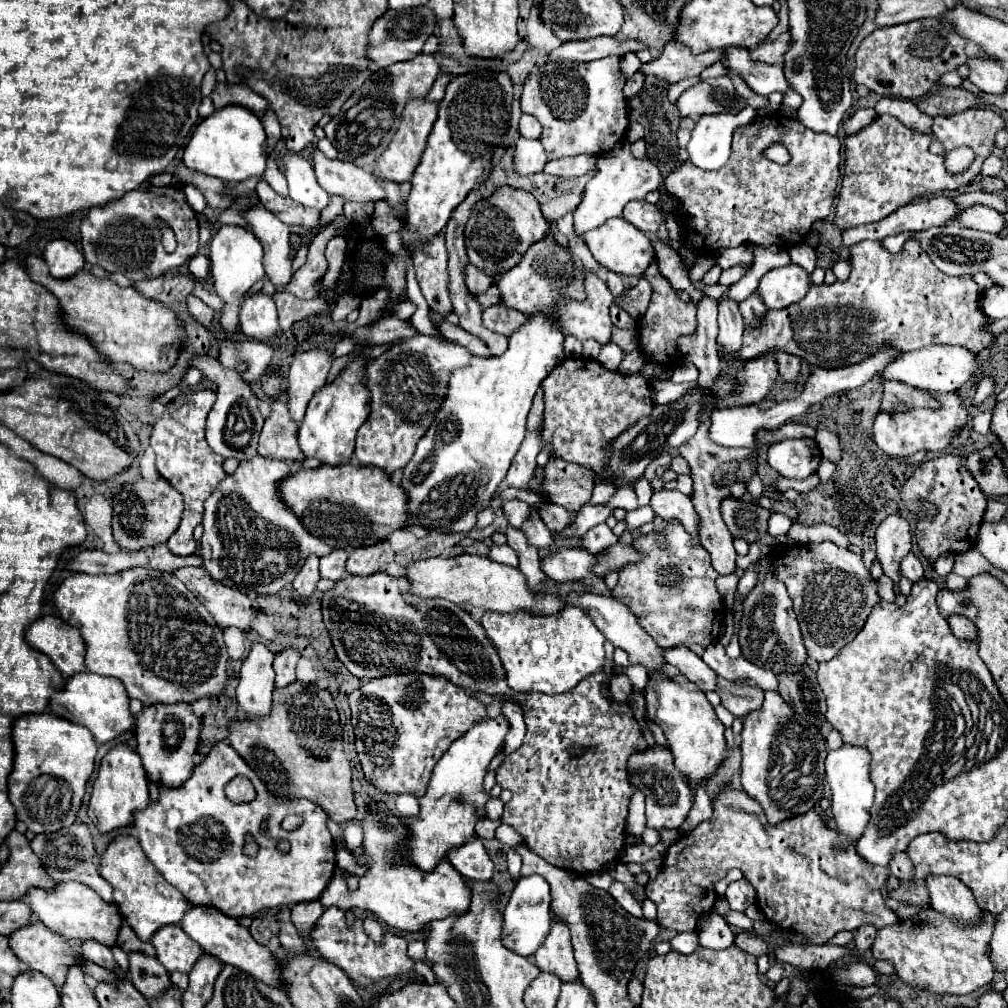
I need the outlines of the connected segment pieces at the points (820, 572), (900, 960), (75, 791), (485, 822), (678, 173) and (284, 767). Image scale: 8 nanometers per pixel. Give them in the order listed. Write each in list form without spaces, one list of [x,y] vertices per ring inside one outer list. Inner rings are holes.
[[[832,541],[812,545],[784,545],[770,549],[774,575],[788,589],[794,613],[802,629],[808,657],[824,663],[848,645],[864,627],[872,607],[880,601],[878,585],[868,573],[858,553],[836,547]]]
[[[926,909],[896,925],[878,929],[872,955],[874,959],[890,959],[896,967],[896,975],[904,983],[912,983],[930,993],[972,993],[984,985],[990,985],[994,977],[988,961],[994,921],[996,917],[992,917],[992,913],[984,913],[984,925],[976,925],[976,929],[956,929],[948,917],[940,917],[940,913]]]
[[[50,713],[20,717],[12,729],[12,739],[14,771],[8,777],[8,789],[18,819],[26,823],[32,833],[66,829],[76,821],[86,783],[94,773],[98,743],[88,729]]]
[[[484,817],[476,823],[476,835],[480,839],[494,839],[494,831],[496,831],[498,825],[500,825],[500,821],[492,821],[492,819]]]
[[[782,111],[758,117],[756,121],[738,127],[734,131],[732,155],[728,159],[728,165],[718,171],[702,171],[696,169],[692,163],[684,163],[666,179],[668,193],[678,201],[678,219],[684,225],[684,239],[692,245],[694,251],[700,253],[738,245],[800,245],[810,233],[812,223],[818,219],[826,219],[832,209],[840,177],[840,149],[842,145],[838,137],[826,133],[812,133],[798,119],[788,117]],[[774,143],[782,143],[788,149],[790,163],[778,165],[764,157],[764,151]]]
[[[302,683],[276,689],[270,717],[234,721],[228,739],[260,781],[270,787],[270,793],[280,799],[304,797],[320,805],[336,823],[346,823],[356,817],[350,763],[342,751],[342,727],[332,695],[326,689]]]

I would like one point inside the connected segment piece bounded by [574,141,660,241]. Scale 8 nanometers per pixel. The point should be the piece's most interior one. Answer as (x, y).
(620, 178)

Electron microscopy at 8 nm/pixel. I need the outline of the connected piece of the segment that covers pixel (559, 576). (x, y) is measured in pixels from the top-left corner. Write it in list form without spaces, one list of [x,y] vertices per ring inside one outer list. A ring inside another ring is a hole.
[[[564,547],[548,555],[546,559],[540,561],[540,569],[544,571],[546,577],[554,581],[588,581],[588,591],[600,593],[600,595],[612,595],[606,589],[604,579],[592,577],[588,569],[596,563],[596,555],[584,553],[582,549],[576,547]]]

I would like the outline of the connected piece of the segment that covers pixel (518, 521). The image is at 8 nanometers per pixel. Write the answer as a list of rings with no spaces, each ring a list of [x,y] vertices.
[[[506,501],[504,503],[504,513],[506,513],[506,517],[508,517],[508,525],[510,527],[522,527],[522,523],[526,521],[526,519],[530,519],[530,507],[526,505],[526,503],[522,503],[522,501]]]

